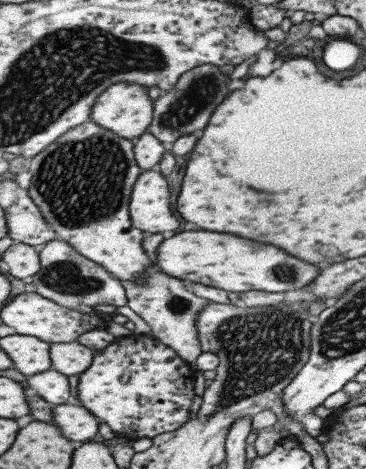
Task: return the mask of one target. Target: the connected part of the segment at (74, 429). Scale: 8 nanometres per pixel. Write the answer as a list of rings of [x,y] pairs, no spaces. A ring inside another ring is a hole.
[[[82,404],[55,405],[55,424],[71,436],[71,440],[91,440],[99,434],[99,420],[89,409]]]

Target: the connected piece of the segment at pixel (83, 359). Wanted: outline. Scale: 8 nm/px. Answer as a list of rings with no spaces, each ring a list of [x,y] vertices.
[[[78,342],[55,343],[51,346],[53,369],[67,376],[83,375],[91,368],[96,351]]]

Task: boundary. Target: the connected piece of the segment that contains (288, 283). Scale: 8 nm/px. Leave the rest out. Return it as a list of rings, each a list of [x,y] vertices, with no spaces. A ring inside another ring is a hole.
[[[197,230],[177,233],[163,240],[157,252],[157,260],[154,263],[163,268],[161,271],[179,279],[211,285],[229,292],[287,292],[307,286],[319,274],[317,266],[303,262],[297,256],[291,256],[287,250],[279,246],[255,242],[225,232]]]

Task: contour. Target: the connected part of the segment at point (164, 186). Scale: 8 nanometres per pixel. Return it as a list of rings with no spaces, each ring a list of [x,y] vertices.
[[[159,168],[143,171],[138,178],[132,193],[130,215],[135,228],[146,233],[168,233],[181,226],[181,220],[173,214],[169,180]]]

